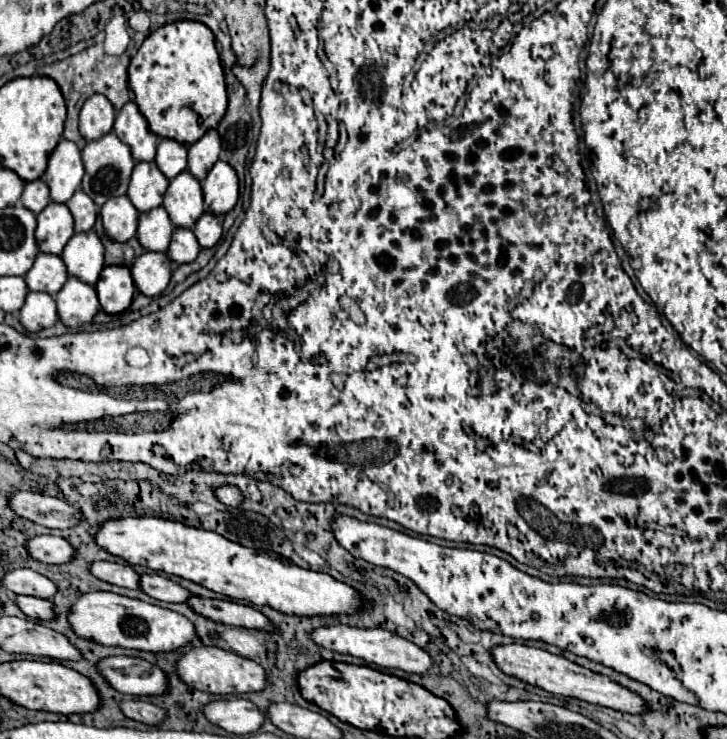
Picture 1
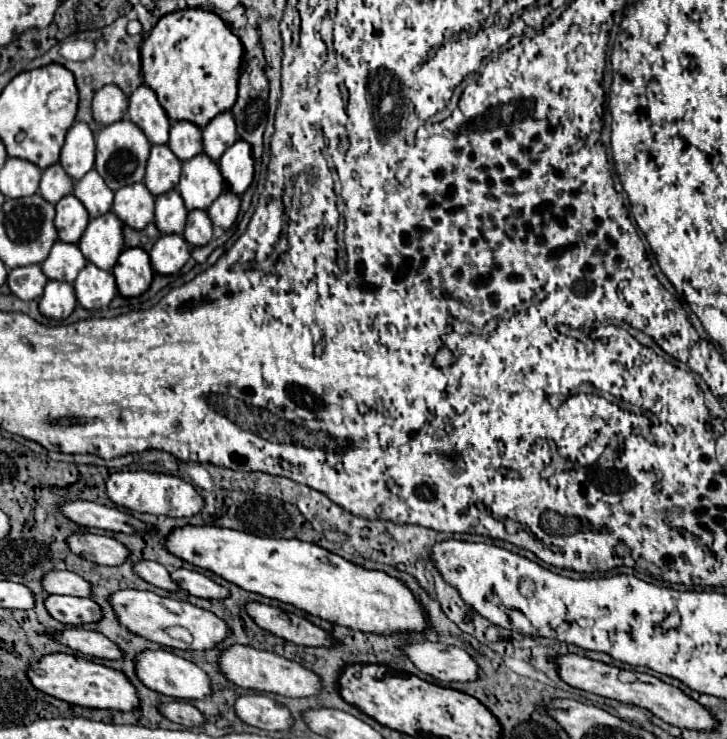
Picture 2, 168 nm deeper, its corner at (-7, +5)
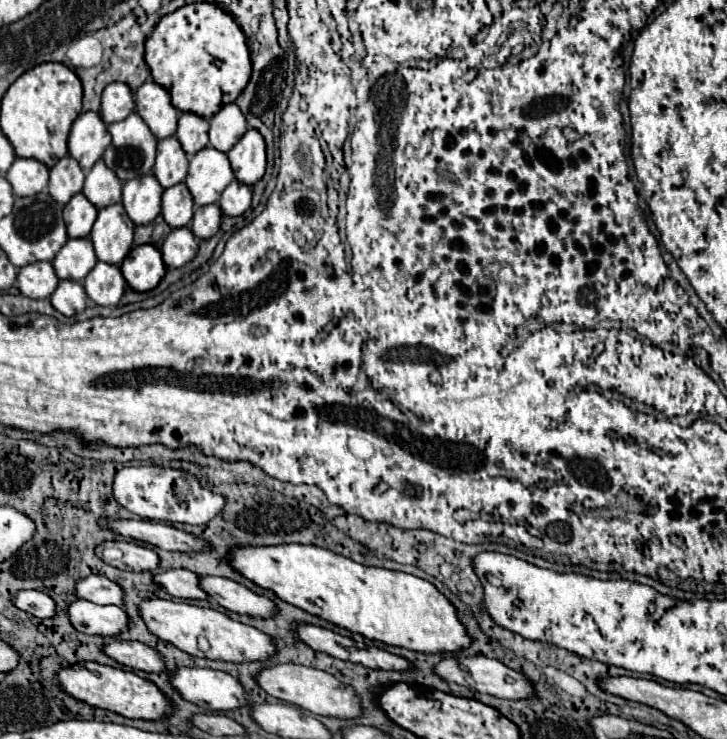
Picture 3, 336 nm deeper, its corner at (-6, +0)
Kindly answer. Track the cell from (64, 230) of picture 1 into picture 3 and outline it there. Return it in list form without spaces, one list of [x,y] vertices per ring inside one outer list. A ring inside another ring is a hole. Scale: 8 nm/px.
[[[82,193],[74,195],[64,207],[68,237],[88,237],[96,221],[96,215],[98,215],[98,209]]]

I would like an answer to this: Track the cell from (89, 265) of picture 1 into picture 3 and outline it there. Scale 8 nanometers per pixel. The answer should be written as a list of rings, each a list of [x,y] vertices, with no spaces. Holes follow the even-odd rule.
[[[122,203],[102,209],[90,231],[96,257],[110,265],[120,265],[132,247],[134,227]]]

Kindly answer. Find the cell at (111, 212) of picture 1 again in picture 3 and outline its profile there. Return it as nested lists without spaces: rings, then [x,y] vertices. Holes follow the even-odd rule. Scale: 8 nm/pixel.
[[[154,175],[136,177],[134,181],[124,183],[122,205],[136,225],[146,225],[152,223],[160,213],[162,193],[164,189],[158,185],[158,179]]]

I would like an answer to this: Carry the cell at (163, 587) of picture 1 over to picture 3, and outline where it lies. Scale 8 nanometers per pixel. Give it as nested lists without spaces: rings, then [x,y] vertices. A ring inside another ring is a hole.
[[[202,577],[202,589],[218,601],[222,607],[228,611],[240,613],[240,615],[250,615],[250,617],[262,617],[268,619],[276,613],[276,605],[270,597],[258,595],[250,591],[248,587],[224,579],[224,577]]]

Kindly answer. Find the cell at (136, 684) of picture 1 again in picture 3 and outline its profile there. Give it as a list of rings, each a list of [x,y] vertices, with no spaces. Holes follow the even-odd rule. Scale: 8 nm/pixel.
[[[182,667],[170,681],[184,699],[206,711],[232,711],[248,703],[242,683],[224,671]]]

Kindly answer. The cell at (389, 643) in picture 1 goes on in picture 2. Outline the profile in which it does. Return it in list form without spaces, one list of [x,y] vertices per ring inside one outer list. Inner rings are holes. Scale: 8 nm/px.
[[[441,642],[405,644],[403,654],[409,656],[421,672],[441,682],[469,682],[479,674],[475,660],[457,646],[447,646]]]

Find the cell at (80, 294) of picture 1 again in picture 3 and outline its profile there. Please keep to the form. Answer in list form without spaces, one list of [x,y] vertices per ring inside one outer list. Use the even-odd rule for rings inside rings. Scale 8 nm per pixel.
[[[98,261],[96,267],[86,275],[84,289],[94,303],[114,307],[126,291],[126,279],[122,277],[118,265],[106,265]]]

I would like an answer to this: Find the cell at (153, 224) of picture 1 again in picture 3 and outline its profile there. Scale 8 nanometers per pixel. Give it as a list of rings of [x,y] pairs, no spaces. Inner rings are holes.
[[[184,183],[172,185],[162,197],[162,215],[172,229],[188,225],[194,215],[194,199]]]

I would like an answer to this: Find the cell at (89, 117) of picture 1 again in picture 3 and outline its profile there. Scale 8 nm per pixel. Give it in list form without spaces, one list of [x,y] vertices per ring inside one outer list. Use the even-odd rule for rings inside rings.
[[[110,83],[102,93],[102,109],[100,115],[104,123],[116,123],[126,119],[134,111],[134,95],[128,85]]]

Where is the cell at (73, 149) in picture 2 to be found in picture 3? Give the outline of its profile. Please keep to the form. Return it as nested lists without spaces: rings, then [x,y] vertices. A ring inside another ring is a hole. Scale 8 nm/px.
[[[86,111],[80,113],[74,121],[68,137],[68,151],[82,169],[90,169],[104,153],[106,145],[110,145],[110,135],[106,133],[106,123],[102,121],[100,113]]]

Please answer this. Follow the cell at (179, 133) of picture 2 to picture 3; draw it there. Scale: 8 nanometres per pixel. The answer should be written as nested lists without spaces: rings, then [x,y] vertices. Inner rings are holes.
[[[182,113],[178,119],[176,137],[182,143],[182,149],[192,157],[208,145],[208,119],[198,117],[196,113]]]

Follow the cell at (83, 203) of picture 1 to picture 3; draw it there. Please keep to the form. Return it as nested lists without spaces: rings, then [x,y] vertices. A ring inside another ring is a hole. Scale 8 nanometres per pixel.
[[[100,159],[96,165],[86,173],[86,183],[82,193],[98,207],[104,209],[108,205],[122,201],[122,181],[118,181],[116,173],[106,167]]]

